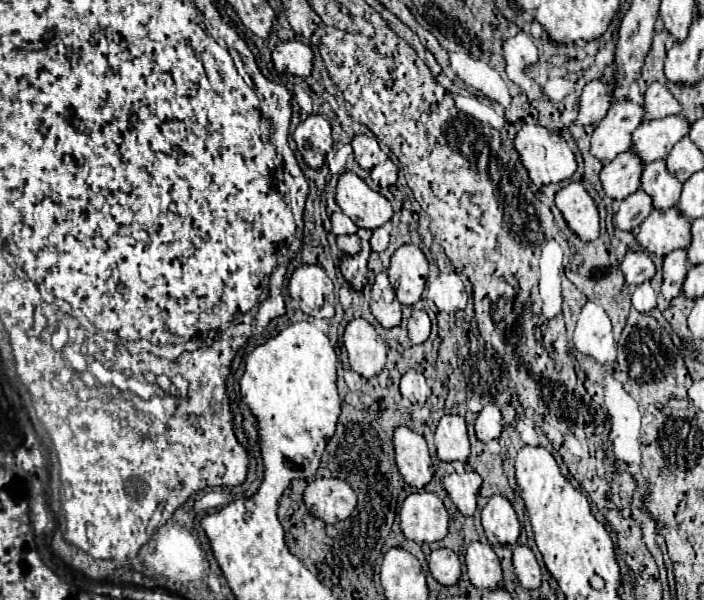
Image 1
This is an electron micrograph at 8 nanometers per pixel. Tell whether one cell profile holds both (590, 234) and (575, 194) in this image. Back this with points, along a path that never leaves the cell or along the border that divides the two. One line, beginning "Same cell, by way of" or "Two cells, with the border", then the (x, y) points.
Same cell, by way of (589, 232)

